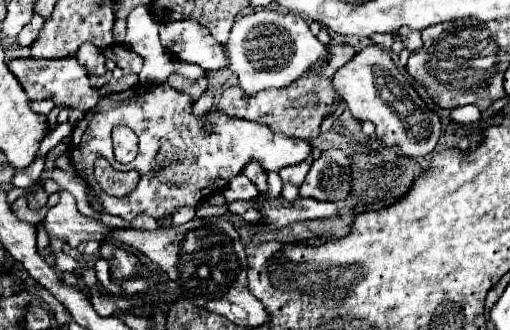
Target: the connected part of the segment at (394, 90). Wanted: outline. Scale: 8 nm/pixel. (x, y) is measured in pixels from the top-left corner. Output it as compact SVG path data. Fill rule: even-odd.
M367 45L333 75L333 89L347 103L351 115L359 121L371 121L377 127L377 137L389 147L397 147L411 159L425 157L435 151L443 121L417 95L411 83L399 71L391 71L391 57L379 45Z

